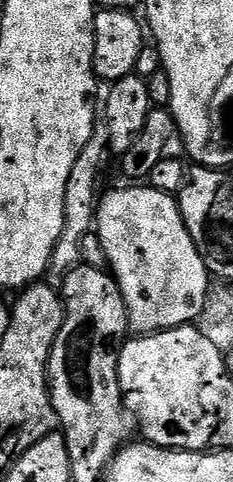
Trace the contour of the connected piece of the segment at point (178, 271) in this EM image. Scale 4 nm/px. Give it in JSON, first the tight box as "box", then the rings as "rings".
{"box":[94,186,209,336],"rings":[[[127,186],[131,188],[119,188],[116,192],[111,192],[102,197],[99,206],[95,210],[94,231],[101,240],[101,246],[105,250],[105,258],[107,259],[107,268],[109,269],[115,281],[119,283],[121,294],[125,298],[125,306],[127,307],[127,326],[132,333],[141,336],[150,336],[152,332],[164,332],[170,328],[181,328],[191,326],[196,323],[201,314],[201,310],[205,306],[209,295],[209,287],[207,288],[207,280],[209,281],[209,273],[205,262],[201,258],[201,254],[197,250],[197,246],[193,242],[193,238],[189,234],[189,230],[185,226],[185,222],[179,213],[179,201],[172,193],[162,192],[150,186]]]}

